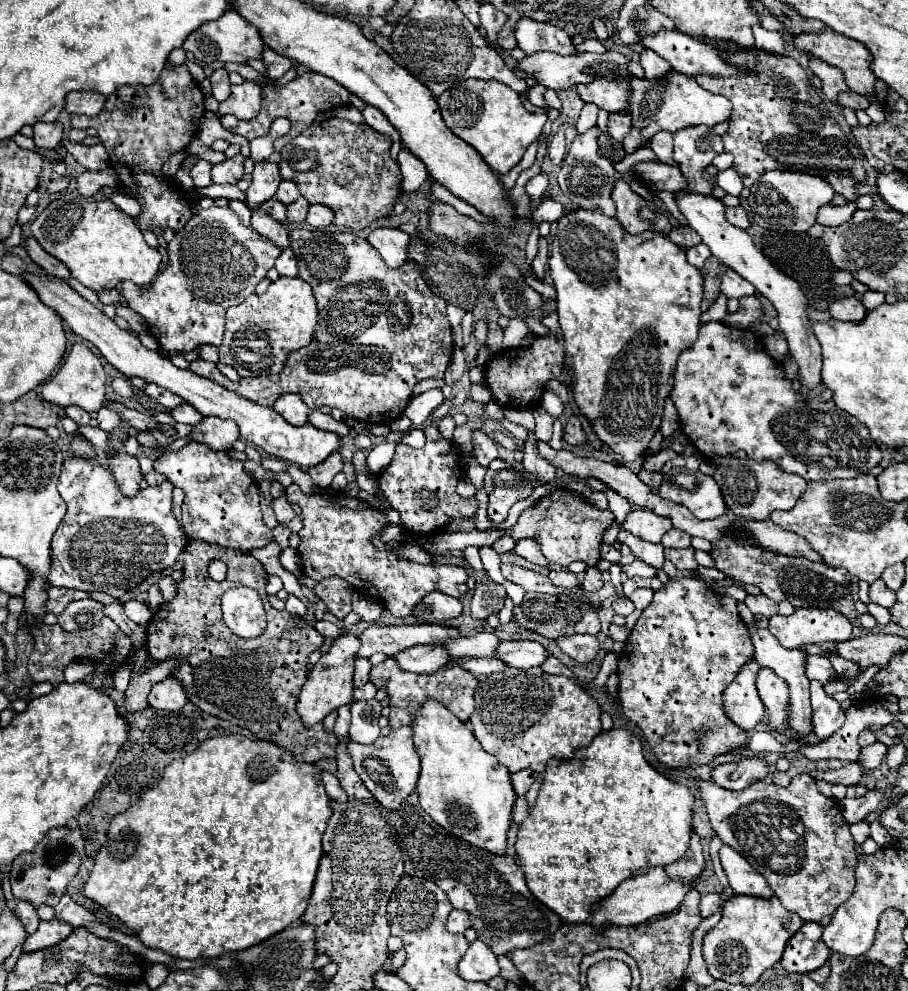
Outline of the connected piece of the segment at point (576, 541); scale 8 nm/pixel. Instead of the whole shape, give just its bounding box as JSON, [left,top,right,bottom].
[510,489,614,565]

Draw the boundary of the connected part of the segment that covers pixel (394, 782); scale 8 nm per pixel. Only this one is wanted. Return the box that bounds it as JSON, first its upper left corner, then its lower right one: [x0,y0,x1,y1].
[348,727,420,809]

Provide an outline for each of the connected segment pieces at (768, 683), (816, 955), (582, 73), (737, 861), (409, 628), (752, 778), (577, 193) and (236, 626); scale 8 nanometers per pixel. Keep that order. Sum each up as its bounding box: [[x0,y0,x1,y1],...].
[[756,667,794,737],[782,921,830,973],[518,51,632,89],[720,845,774,899],[358,625,460,657],[712,757,770,789],[558,125,616,217],[222,589,266,639]]

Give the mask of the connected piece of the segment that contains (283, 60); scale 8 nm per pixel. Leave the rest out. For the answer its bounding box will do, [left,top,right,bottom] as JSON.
[262,47,296,79]

